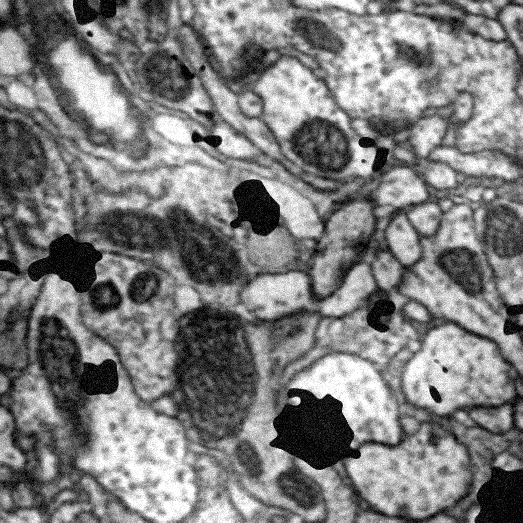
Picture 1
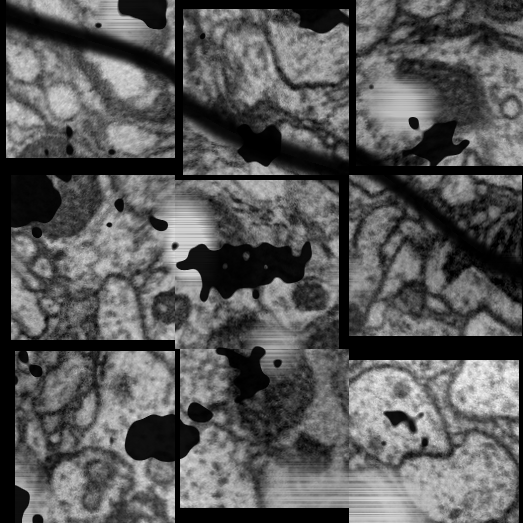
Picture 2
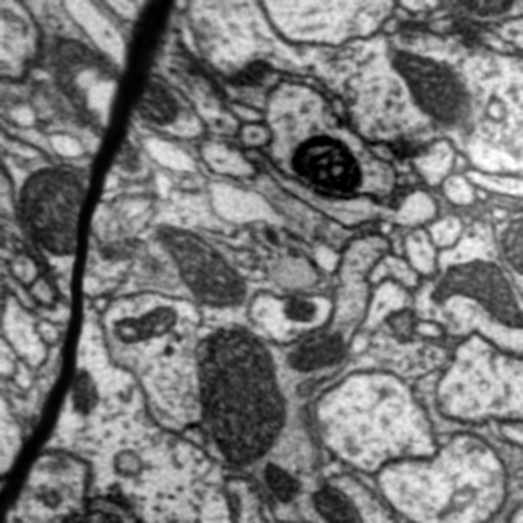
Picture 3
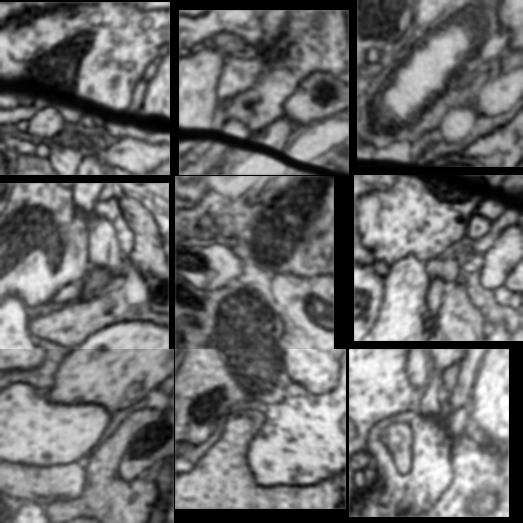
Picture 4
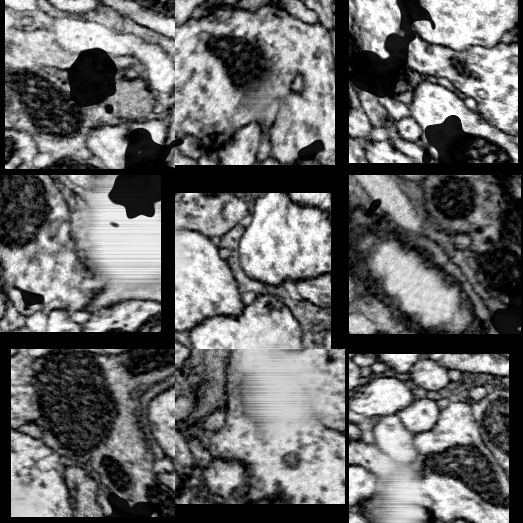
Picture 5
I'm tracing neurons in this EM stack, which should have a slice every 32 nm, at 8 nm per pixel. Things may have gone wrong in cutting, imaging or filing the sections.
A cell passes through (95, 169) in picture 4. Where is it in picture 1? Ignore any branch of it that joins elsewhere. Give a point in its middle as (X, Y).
(403, 238)

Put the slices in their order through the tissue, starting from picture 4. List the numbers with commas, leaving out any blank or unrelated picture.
4, 2, 3, 5, 1

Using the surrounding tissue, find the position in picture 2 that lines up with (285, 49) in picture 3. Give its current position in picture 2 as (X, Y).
(289, 89)

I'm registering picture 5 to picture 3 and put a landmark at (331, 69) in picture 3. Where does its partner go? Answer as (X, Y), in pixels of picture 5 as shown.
(458, 73)

